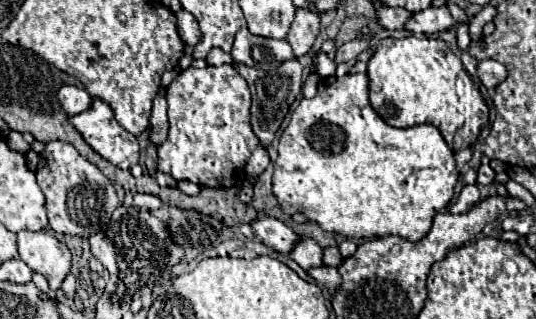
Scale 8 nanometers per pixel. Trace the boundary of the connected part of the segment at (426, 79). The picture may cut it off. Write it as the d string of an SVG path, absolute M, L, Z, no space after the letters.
M409 35L403 39L383 39L377 43L373 57L369 59L369 101L371 107L381 115L381 119L391 127L413 127L421 123L435 125L447 145L453 151L467 149L479 137L479 131L489 121L489 109L481 97L479 87L473 83L469 73L465 71L461 59L447 47L439 37L429 35Z

